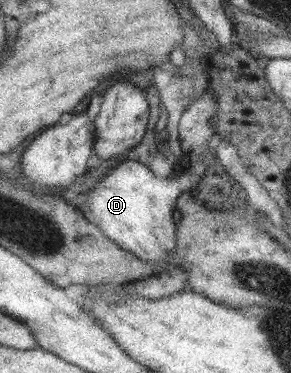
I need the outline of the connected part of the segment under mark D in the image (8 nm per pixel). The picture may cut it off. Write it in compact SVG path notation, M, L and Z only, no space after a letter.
M213 134L210 137L210 153L191 163L187 171L175 175L173 178L157 178L153 176L147 166L137 162L124 160L109 170L93 187L85 187L81 194L87 204L93 224L115 243L121 250L135 256L143 262L163 262L171 256L175 247L175 221L173 213L176 199L185 190L195 189L198 181L203 177L204 167L211 162L217 162L215 147L221 137Z

